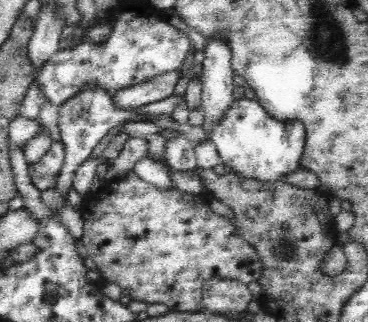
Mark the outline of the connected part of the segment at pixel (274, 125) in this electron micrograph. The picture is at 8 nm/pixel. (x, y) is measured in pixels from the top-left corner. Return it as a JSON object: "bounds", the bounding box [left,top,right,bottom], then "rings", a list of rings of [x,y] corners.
{"bounds":[209,97,306,183],"rings":[[[243,97],[233,102],[209,137],[217,148],[226,172],[265,183],[286,183],[285,177],[301,169],[300,158],[305,152],[306,128],[299,120],[275,120],[256,98]]]}

